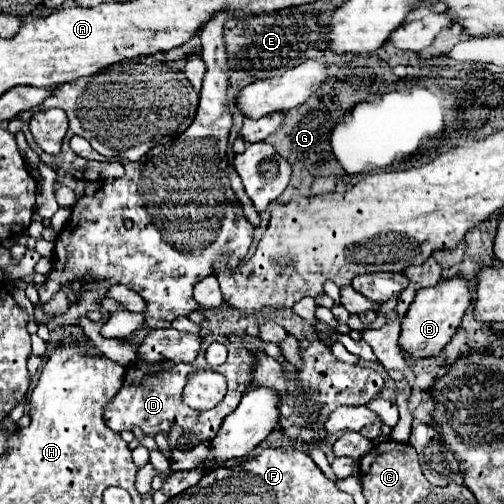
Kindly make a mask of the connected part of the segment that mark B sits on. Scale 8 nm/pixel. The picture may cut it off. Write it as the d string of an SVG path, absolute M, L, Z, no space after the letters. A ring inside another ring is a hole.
M453 277L449 281L439 281L435 287L421 289L411 303L407 315L401 319L401 335L399 335L399 347L405 355L411 355L415 359L419 357L435 357L441 353L441 349L451 341L455 335L463 313L467 311L471 303L469 293L469 281Z

